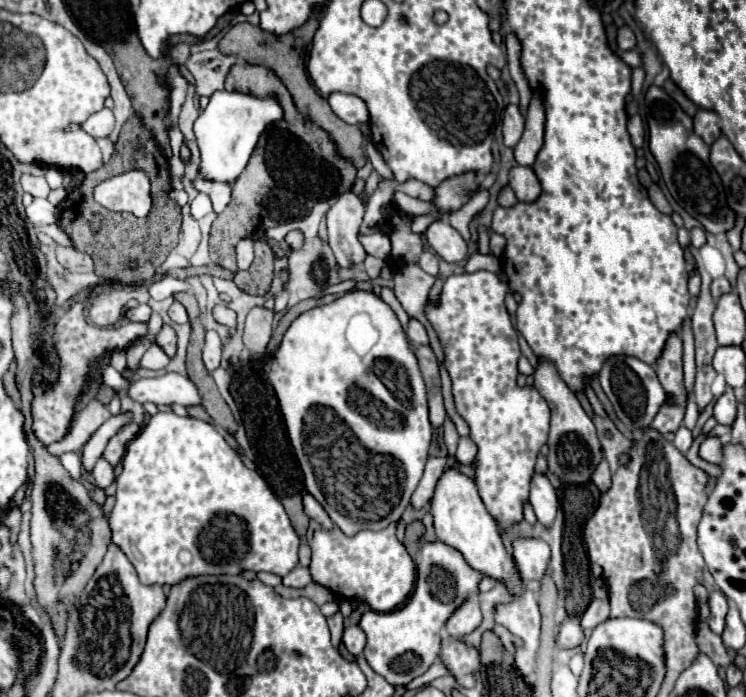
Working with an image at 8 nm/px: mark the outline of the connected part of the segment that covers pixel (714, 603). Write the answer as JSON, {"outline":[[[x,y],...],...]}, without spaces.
{"outline":[[[714,591],[708,597],[708,605],[710,605],[712,615],[716,615],[716,617],[712,617],[714,623],[710,623],[714,627],[714,631],[716,631],[716,629],[720,629],[724,625],[724,619],[726,619],[726,613],[728,613],[728,601],[720,591]]]}

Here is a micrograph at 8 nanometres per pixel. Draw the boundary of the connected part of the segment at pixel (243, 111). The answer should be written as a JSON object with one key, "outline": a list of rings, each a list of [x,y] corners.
{"outline":[[[224,89],[216,91],[210,97],[208,107],[200,113],[200,117],[194,123],[198,149],[202,153],[200,175],[204,179],[234,183],[238,175],[244,171],[262,131],[280,119],[284,119],[284,111],[274,95],[256,97],[240,91],[224,91]]]}

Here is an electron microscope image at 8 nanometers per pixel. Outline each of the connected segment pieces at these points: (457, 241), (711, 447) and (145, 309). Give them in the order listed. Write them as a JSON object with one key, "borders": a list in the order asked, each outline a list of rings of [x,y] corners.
{"borders":[[[[434,221],[432,225],[428,225],[428,229],[424,231],[424,237],[426,237],[428,245],[448,263],[458,263],[468,257],[466,241],[446,221]]],[[[706,437],[700,445],[700,457],[708,463],[714,463],[714,465],[720,465],[722,463],[722,439],[720,437]]],[[[142,305],[142,307],[136,307],[136,309],[128,311],[128,319],[130,321],[140,321],[140,323],[148,323],[150,315],[152,315],[152,309],[148,305]]]]}

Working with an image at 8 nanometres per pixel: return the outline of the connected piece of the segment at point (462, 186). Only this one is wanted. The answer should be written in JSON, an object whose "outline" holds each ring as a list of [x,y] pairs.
{"outline":[[[460,175],[460,177],[452,177],[444,183],[440,183],[440,187],[436,189],[436,197],[434,197],[434,203],[452,213],[456,211],[458,207],[462,207],[468,197],[464,195],[468,189],[476,189],[478,181],[476,181],[476,175]]]}

